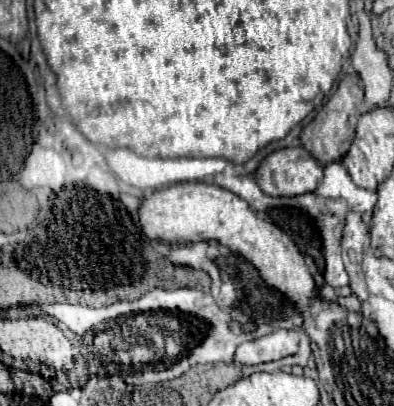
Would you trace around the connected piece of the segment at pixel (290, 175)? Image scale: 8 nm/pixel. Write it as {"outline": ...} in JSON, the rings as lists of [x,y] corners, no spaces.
{"outline":[[[287,147],[267,155],[255,179],[269,197],[293,197],[315,191],[323,169],[303,147]]]}

